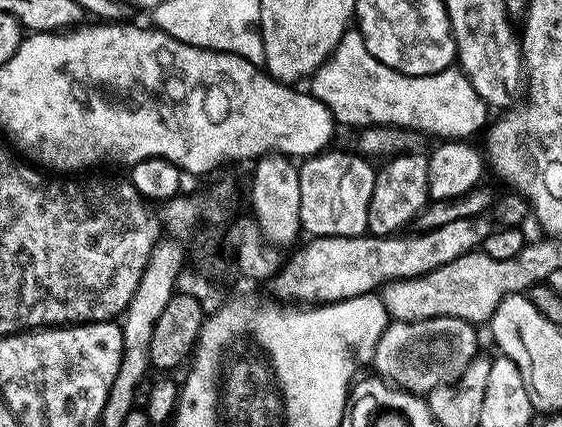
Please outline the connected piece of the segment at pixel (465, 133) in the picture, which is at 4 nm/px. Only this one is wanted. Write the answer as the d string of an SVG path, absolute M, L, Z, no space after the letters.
M359 28L344 30L342 39L327 61L312 74L310 93L329 106L335 101L372 101L371 124L398 125L401 129L415 129L421 135L429 133L436 139L472 139L489 124L490 107L480 98L470 79L459 68L443 69L434 75L411 77L386 67L366 51Z

